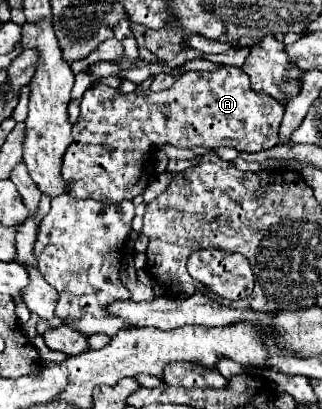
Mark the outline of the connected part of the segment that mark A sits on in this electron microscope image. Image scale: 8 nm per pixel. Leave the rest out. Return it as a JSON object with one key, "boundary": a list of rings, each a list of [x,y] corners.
{"boundary":[[[219,66],[211,72],[191,70],[185,72],[171,88],[161,92],[147,90],[147,100],[139,94],[123,94],[109,86],[93,86],[83,94],[79,120],[73,124],[73,144],[63,158],[63,178],[69,180],[69,194],[75,198],[93,198],[99,202],[115,204],[131,200],[145,192],[153,176],[153,152],[163,144],[175,148],[221,148],[233,146],[239,152],[261,152],[279,144],[279,126],[285,106],[275,102],[269,94],[251,90],[247,74],[237,66]]]}

